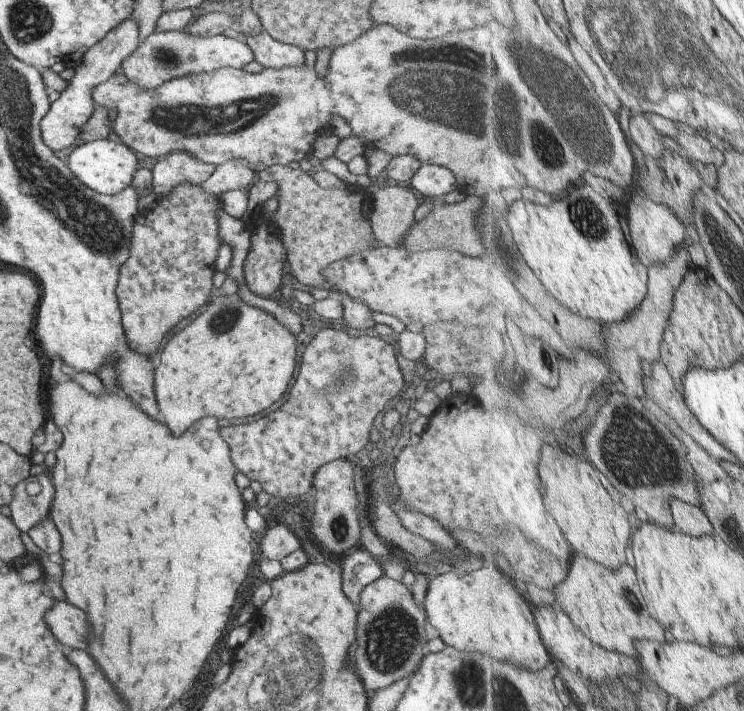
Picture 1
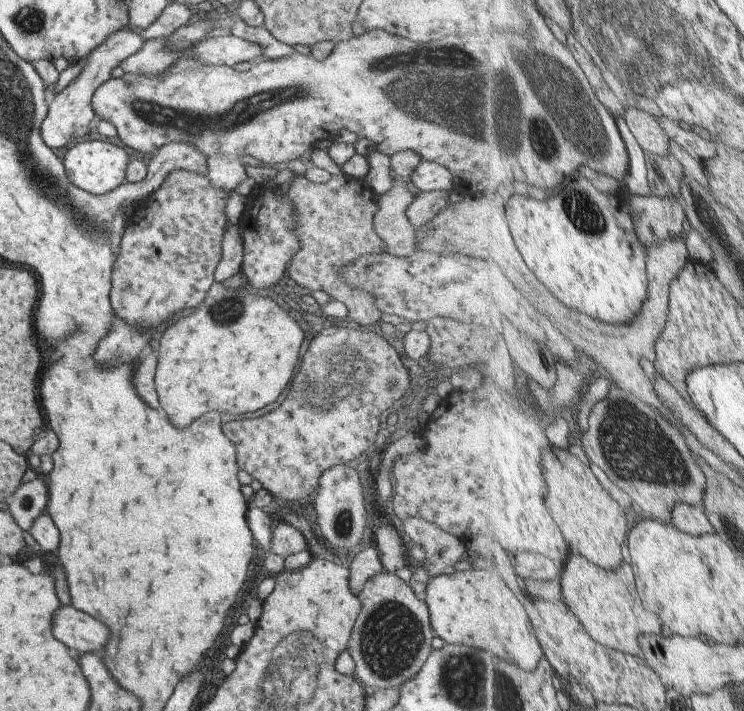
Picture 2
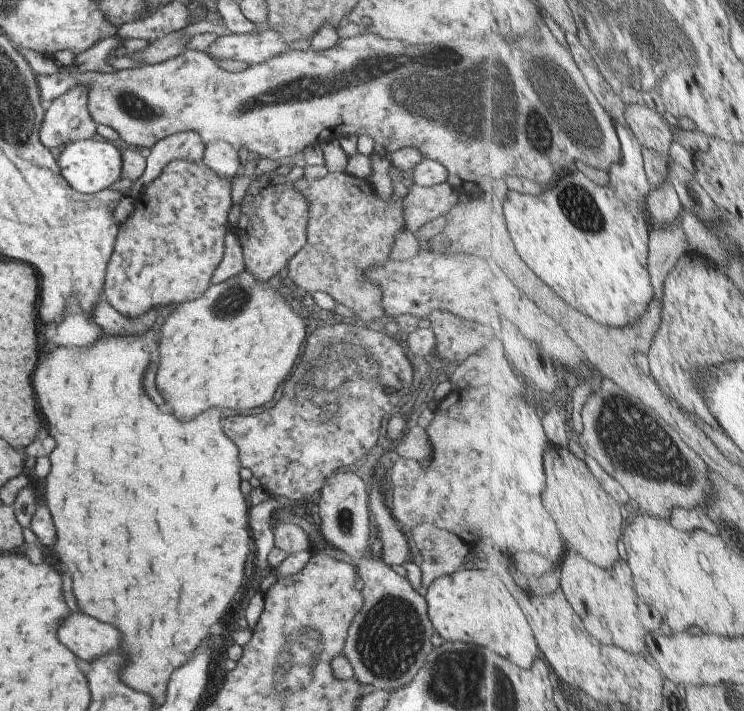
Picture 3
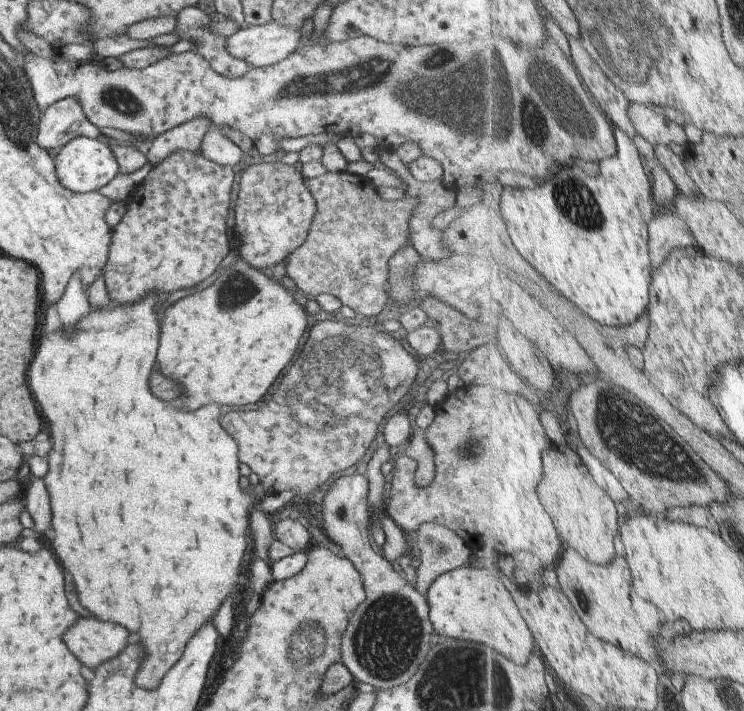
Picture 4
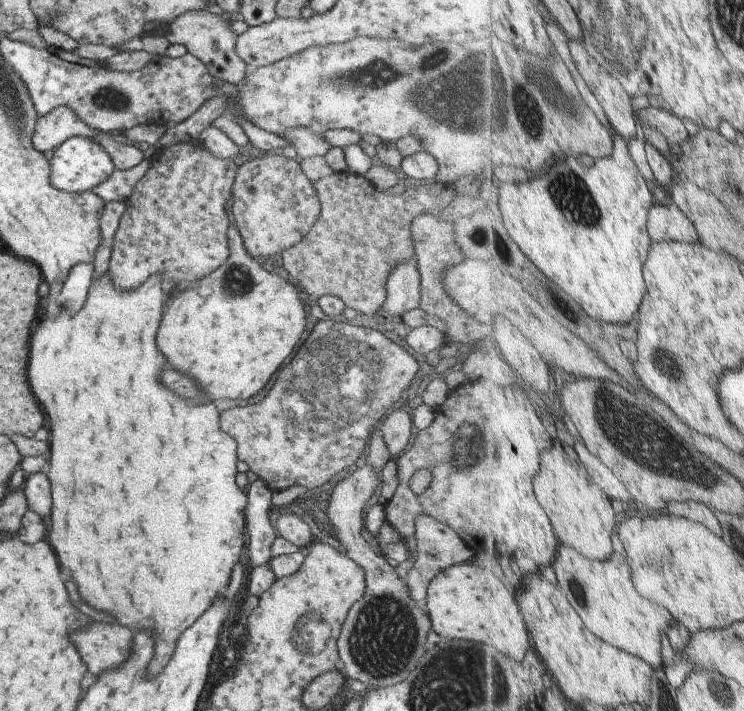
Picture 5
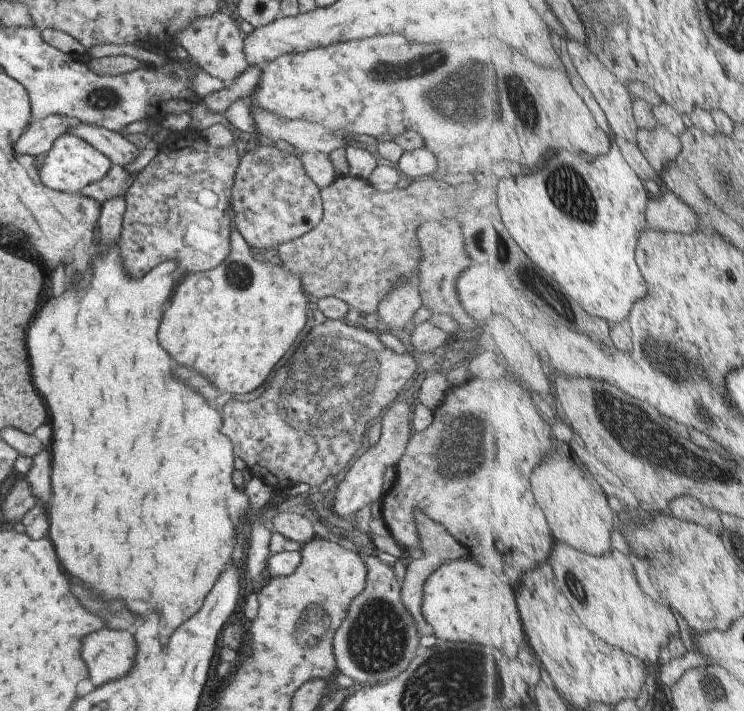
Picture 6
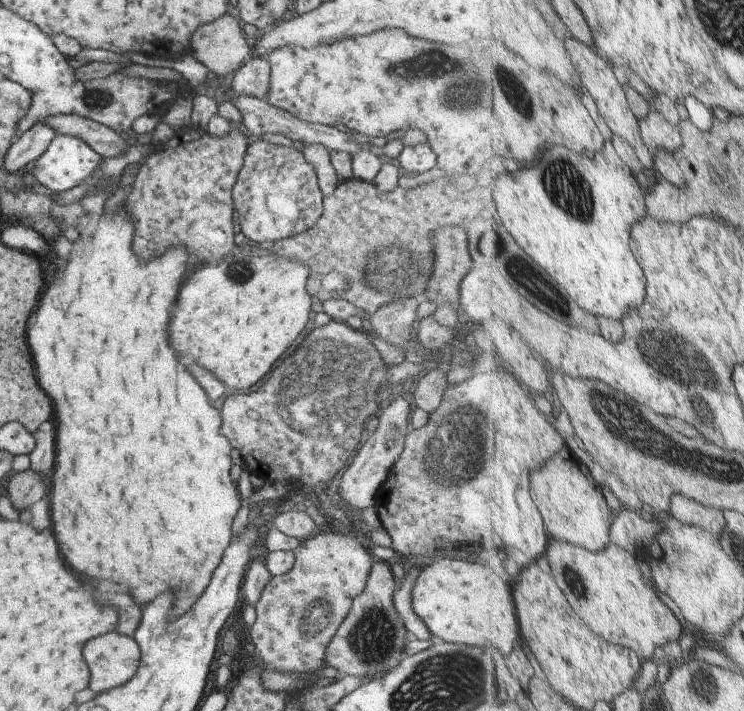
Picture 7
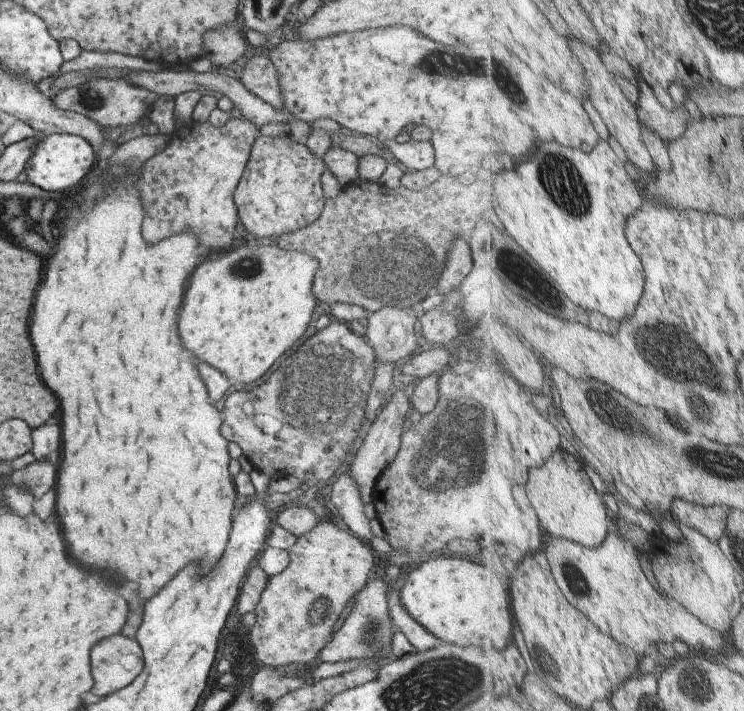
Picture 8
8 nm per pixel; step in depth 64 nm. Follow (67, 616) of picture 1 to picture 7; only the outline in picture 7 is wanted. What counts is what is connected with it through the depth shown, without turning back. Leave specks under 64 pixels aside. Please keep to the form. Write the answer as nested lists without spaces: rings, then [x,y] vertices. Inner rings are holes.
[[[108,632],[86,642],[84,658],[86,664],[90,666],[90,676],[92,676],[90,690],[98,694],[102,690],[120,686],[134,676],[140,664],[140,650],[134,638],[122,636],[118,632]],[[92,660],[100,660],[100,662],[92,662]]]

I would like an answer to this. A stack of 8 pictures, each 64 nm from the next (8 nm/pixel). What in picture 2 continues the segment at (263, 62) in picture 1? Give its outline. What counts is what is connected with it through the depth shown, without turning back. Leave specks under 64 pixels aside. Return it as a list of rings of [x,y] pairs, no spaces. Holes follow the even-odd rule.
[[[232,12],[225,26],[231,30],[232,35],[239,38],[246,38],[246,40],[256,42],[258,46],[262,46],[261,59],[278,60],[278,58],[290,56],[290,54],[294,54],[295,52],[292,46],[276,40],[270,32],[266,31],[265,27],[253,28],[252,26],[248,26],[248,24],[238,16],[238,12]]]

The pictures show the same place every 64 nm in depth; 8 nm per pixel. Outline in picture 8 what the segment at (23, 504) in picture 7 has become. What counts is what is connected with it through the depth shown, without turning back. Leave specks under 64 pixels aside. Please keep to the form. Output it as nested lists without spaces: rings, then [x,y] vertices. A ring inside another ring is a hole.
[[[48,460],[44,464],[36,461],[25,468],[13,470],[11,475],[12,485],[29,489],[35,499],[42,498],[56,482],[56,468]]]

